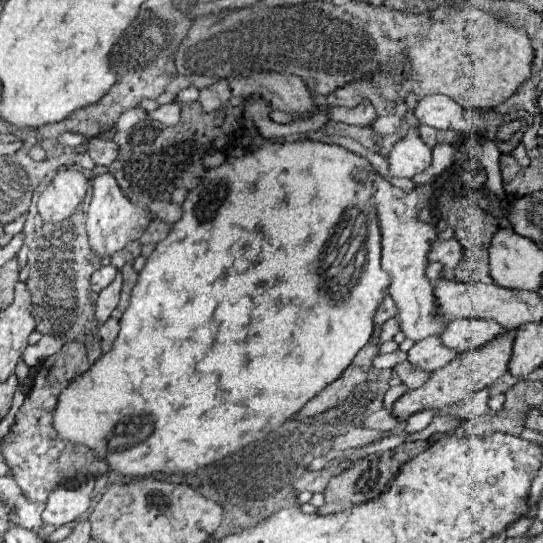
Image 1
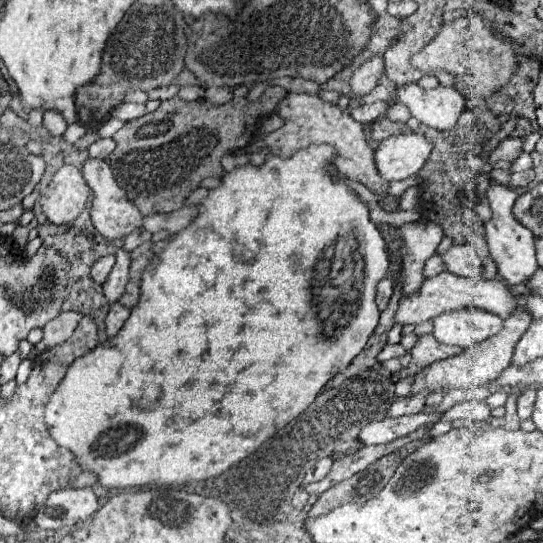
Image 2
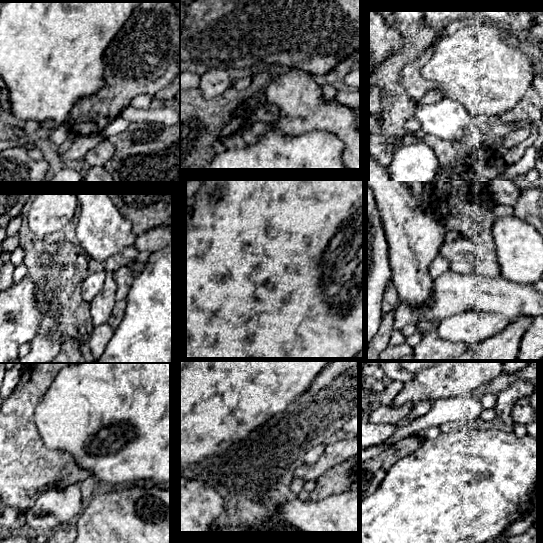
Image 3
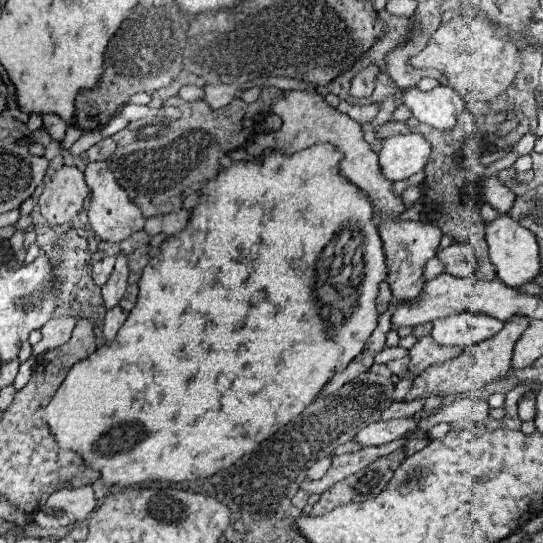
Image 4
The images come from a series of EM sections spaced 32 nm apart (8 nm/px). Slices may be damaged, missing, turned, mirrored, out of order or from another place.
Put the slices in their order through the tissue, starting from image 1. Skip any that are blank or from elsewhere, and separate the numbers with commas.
1, 3, 4, 2

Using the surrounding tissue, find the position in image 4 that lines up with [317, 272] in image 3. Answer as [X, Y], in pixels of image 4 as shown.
[312, 278]

